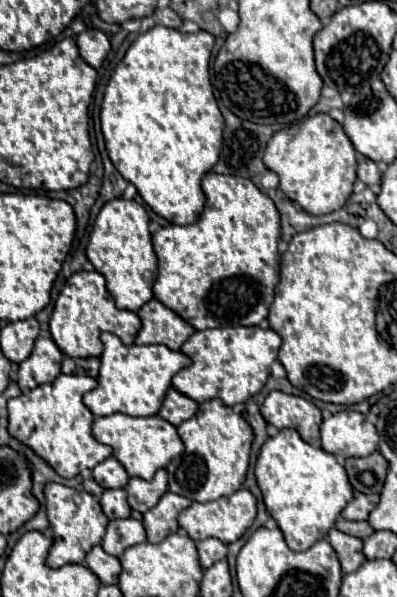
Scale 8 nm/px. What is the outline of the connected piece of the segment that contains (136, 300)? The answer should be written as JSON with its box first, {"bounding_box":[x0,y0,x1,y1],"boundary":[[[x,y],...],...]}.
{"bounding_box":[85,199,157,311],"boundary":[[[113,199],[105,203],[95,219],[85,253],[95,271],[107,279],[107,291],[113,295],[117,309],[137,311],[153,299],[151,287],[157,277],[157,257],[151,245],[147,211],[137,201]]]}

